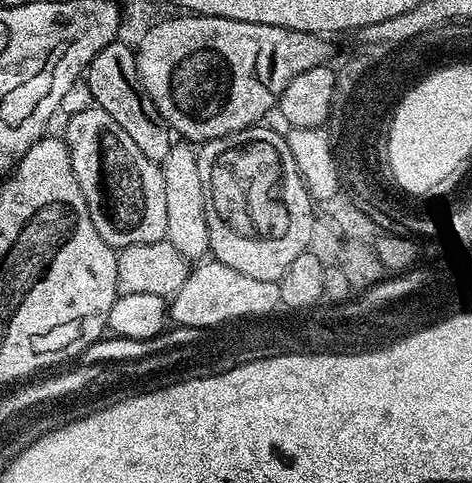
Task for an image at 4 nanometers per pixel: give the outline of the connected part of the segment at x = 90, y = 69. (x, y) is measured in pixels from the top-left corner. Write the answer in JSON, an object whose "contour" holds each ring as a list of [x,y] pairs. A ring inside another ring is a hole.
{"contour":[[[122,40],[110,42],[105,49],[97,52],[97,56],[88,64],[85,79],[95,97],[95,105],[109,112],[109,116],[113,116],[113,120],[117,120],[117,124],[125,128],[125,133],[133,136],[137,148],[141,148],[141,152],[145,152],[149,160],[162,164],[165,156],[169,156],[171,151],[173,134],[160,121],[157,108],[151,103],[147,89],[143,87],[135,59],[135,50],[127,47]]]}

